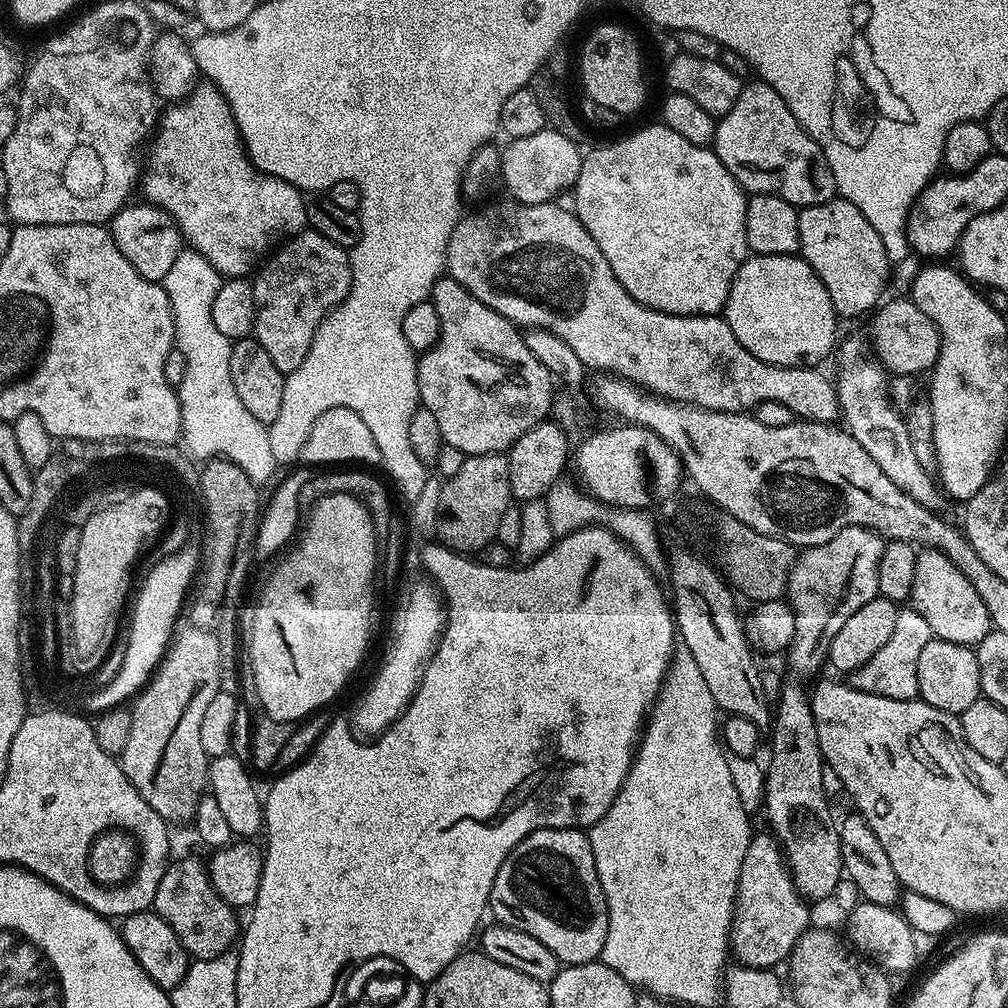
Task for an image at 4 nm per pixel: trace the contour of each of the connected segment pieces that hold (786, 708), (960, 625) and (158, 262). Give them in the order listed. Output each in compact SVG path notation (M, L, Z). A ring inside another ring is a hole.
M788 683L781 687L770 735L772 757L768 760L768 777L764 780L767 827L780 842L797 892L809 902L824 900L839 886L840 876L842 880L844 859L840 833L828 813L828 796L824 793L826 765L818 746L818 726L814 726L812 701L805 689L803 692L798 685Z
M933 548L917 551L914 562L914 586L910 597L911 607L926 618L933 637L955 644L975 646L986 638L986 634L993 631L992 619L982 602L978 598L978 590L970 586L970 578L946 558L946 554L936 552Z
M132 202L121 208L110 221L110 231L118 250L126 254L126 262L130 262L130 266L134 266L142 278L162 282L170 271L170 266L174 266L174 258L178 258L182 251L180 227L172 215L158 205L139 203Z

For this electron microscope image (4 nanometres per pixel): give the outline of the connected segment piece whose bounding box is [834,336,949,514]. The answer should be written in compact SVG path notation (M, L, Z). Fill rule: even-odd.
M848 336L843 340L844 337L839 341L838 351L835 353L836 376L834 375L843 427L855 438L858 446L862 446L862 450L866 450L866 454L870 454L870 458L878 462L882 474L886 474L886 478L890 478L890 482L894 482L898 490L914 498L914 502L926 506L926 510L946 513L949 501L933 475L922 470L922 465L914 455L910 438L906 435L904 417L897 412L896 405L888 396L889 377L880 367L879 360L874 358L869 343L856 336Z

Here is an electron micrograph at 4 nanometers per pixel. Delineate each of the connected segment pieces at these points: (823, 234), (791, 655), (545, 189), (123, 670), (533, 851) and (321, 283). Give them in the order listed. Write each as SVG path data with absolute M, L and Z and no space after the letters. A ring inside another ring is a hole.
M833 198L815 204L809 208L799 209L800 251L805 262L818 274L822 286L826 286L826 294L830 294L830 302L834 306L837 317L860 316L863 312L871 313L881 303L885 295L884 287L888 284L888 267L890 261L886 254L886 246L882 246L882 238L874 231L874 226L866 222L862 210L843 198Z
M850 526L846 530L838 530L830 542L805 548L793 559L786 602L794 614L794 638L788 644L786 657L798 675L815 677L815 672L825 667L834 634L842 630L850 614L862 610L866 602L880 595L878 562L882 562L885 543L885 537L871 528Z
M545 128L529 137L511 139L508 144L501 149L499 177L513 201L528 205L549 203L556 194L575 185L583 155L577 143L561 132Z
M189 542L173 556L163 557L152 568L152 573L144 580L140 588L140 597L136 600L136 609L132 612L132 629L128 632L128 640L124 644L124 657L118 674L114 674L98 690L98 694L86 700L93 713L99 714L106 708L115 708L131 701L140 689L152 679L177 627L176 615L181 615L182 605L194 584L194 577L200 566L199 543ZM180 603L181 608L180 608ZM173 627L173 628L172 628ZM129 699L129 700L128 700Z
M543 828L537 832L528 833L526 838L522 838L522 842L518 842L518 846L514 846L514 850L510 850L510 854L506 854L506 862L502 862L502 866L492 883L488 907L490 916L492 916L491 919L495 923L505 924L514 930L522 930L526 934L530 934L530 938L538 938L538 942L542 942L542 946L546 946L546 950L550 950L556 955L561 965L567 966L599 961L602 954L602 946L606 946L608 903L606 902L606 894L602 890L602 882L598 878L598 870L594 866L594 850L588 841L587 831L579 828Z
M305 230L288 237L259 265L252 280L256 303L254 339L262 346L262 350L266 350L266 354L270 354L270 359L280 372L287 374L302 366L302 358L306 358L320 324L348 296L354 275L354 264L348 261L348 256L349 253L330 242L330 238Z

